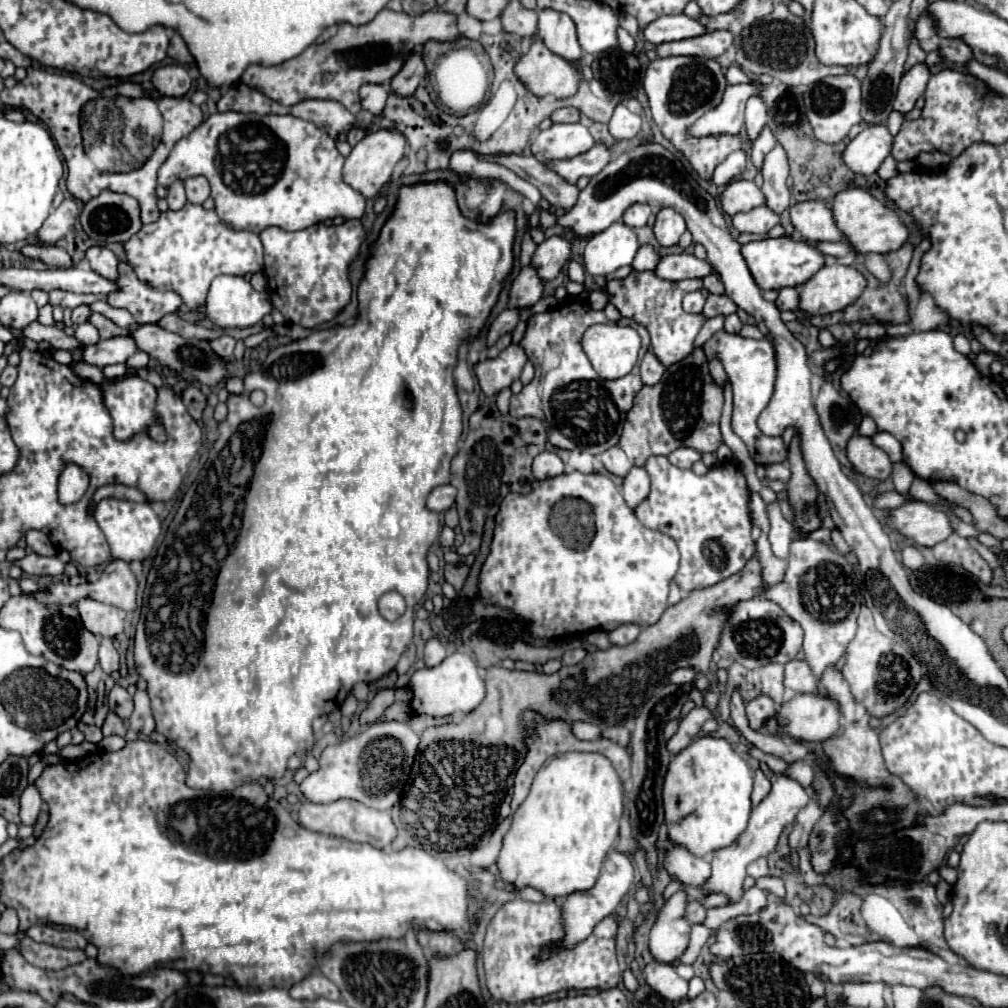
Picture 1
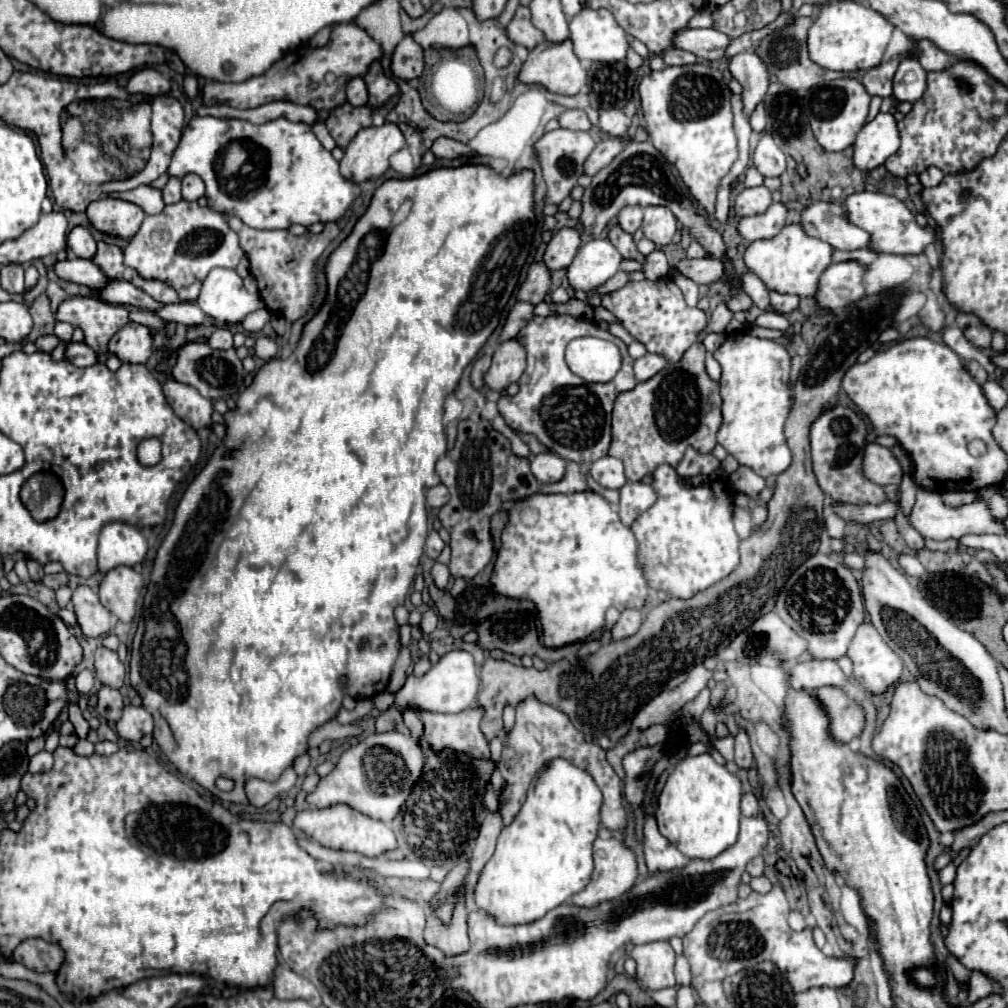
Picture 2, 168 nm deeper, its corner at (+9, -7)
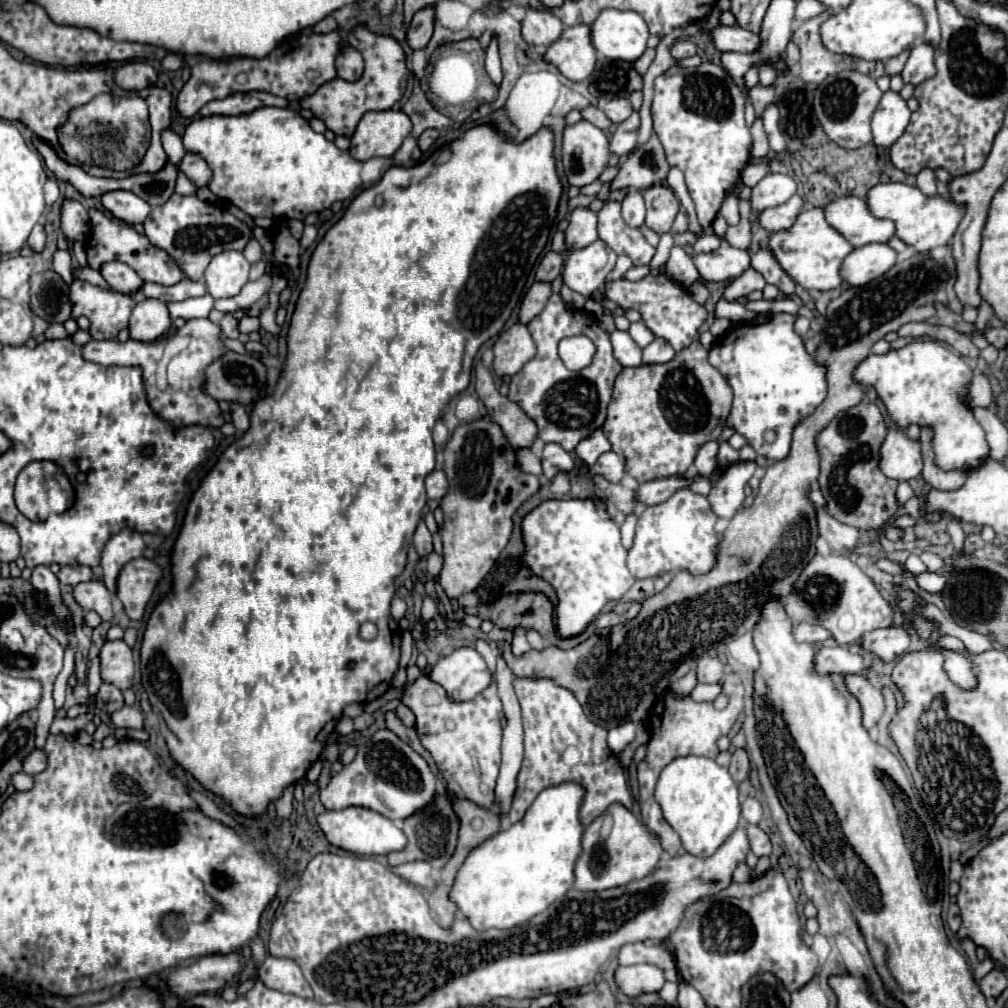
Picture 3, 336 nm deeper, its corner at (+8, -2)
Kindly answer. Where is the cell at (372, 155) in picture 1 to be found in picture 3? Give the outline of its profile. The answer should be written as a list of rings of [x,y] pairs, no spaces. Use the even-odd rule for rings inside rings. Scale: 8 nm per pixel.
[[[401,110],[369,112],[361,118],[355,134],[351,136],[349,154],[359,162],[393,156],[409,134],[411,122]]]

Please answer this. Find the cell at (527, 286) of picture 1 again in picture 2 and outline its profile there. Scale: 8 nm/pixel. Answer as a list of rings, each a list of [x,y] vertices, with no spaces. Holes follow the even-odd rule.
[[[538,261],[538,263],[530,265],[528,277],[526,277],[526,281],[520,285],[518,299],[538,305],[538,303],[546,297],[546,293],[550,291],[550,287],[552,287],[550,271],[548,271],[548,267],[546,267],[544,261]]]

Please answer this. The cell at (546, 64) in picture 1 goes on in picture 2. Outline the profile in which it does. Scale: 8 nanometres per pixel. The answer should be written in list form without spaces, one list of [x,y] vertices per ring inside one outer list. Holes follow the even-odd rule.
[[[566,39],[562,43],[550,43],[550,41],[542,41],[538,47],[534,47],[528,55],[528,61],[522,65],[522,71],[518,75],[518,79],[522,83],[538,83],[542,87],[546,87],[548,91],[554,93],[562,93],[562,95],[576,95],[580,93],[580,89],[586,85],[588,79],[588,71],[586,67],[580,63],[580,59],[574,55],[572,51],[572,41]]]

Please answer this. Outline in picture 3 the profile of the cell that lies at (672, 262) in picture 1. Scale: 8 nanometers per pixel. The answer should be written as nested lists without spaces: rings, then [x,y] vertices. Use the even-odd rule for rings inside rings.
[[[723,242],[715,252],[697,254],[693,262],[705,282],[723,282],[741,276],[749,268],[749,252]]]

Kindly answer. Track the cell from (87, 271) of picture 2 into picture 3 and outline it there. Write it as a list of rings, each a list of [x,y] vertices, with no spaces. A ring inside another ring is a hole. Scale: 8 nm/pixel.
[[[105,262],[101,264],[99,272],[113,290],[123,292],[123,294],[139,292],[139,286],[143,284],[143,280],[123,262]]]

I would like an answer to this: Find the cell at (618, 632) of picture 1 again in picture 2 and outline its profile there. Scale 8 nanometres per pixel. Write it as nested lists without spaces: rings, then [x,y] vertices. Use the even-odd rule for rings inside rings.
[[[622,611],[620,619],[616,621],[616,625],[612,627],[612,639],[624,639],[624,637],[630,637],[638,631],[638,627],[642,625],[642,611]]]

